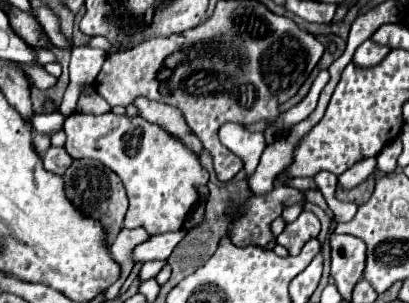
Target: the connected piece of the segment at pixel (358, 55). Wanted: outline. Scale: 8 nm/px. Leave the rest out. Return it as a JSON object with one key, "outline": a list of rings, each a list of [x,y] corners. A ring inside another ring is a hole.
{"outline":[[[366,39],[354,53],[354,59],[352,63],[356,67],[374,67],[378,65],[386,55],[390,53],[390,47],[388,45],[380,45],[372,39]]]}

